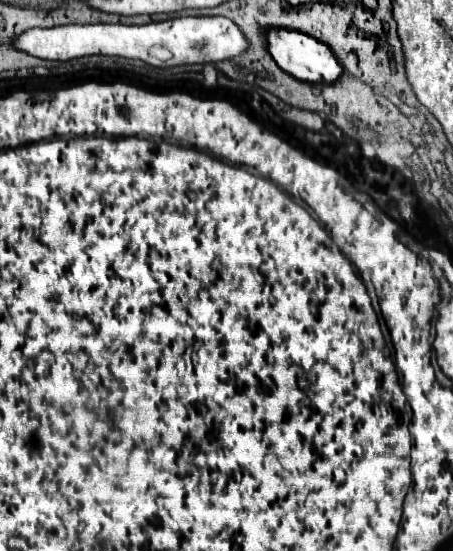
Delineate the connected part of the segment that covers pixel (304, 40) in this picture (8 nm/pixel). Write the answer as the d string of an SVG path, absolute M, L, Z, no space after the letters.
M269 28L265 32L265 42L267 42L267 50L271 58L277 60L277 66L281 66L287 74L291 74L297 80L311 82L311 84L317 84L317 82L331 84L343 74L343 68L337 64L337 58L333 56L333 52L329 52L325 44L319 44L317 40L313 40L311 36L305 36L303 32L293 32L285 28Z

